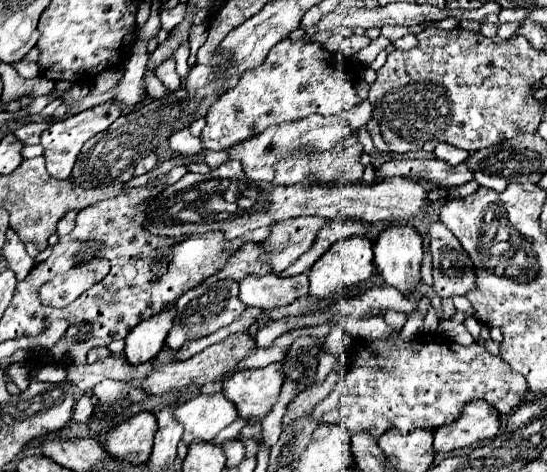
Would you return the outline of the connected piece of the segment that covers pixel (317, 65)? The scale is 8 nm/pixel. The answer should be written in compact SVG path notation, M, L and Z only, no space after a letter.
M284 39L270 51L270 55L266 57L262 67L258 67L254 71L246 71L246 75L242 75L240 83L232 91L228 91L228 95L224 95L222 99L218 99L210 107L210 111L206 115L206 127L204 127L202 135L200 135L200 139L202 139L206 149L220 151L220 149L234 147L234 145L238 145L238 143L242 143L246 139L252 139L254 135L262 133L270 125L296 121L296 119L308 117L312 113L340 115L350 123L350 127L360 129L370 121L372 107L370 107L368 101L360 99L356 95L354 77L356 77L356 73L352 69L352 63L348 63L344 55L330 53L320 43L310 43L310 41L292 43L290 39Z

